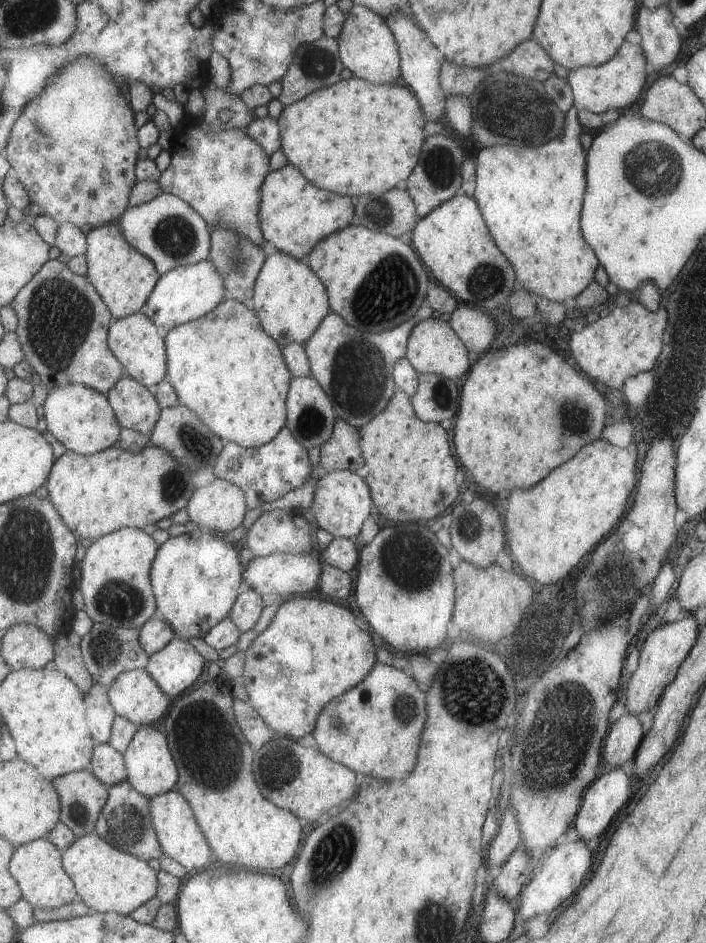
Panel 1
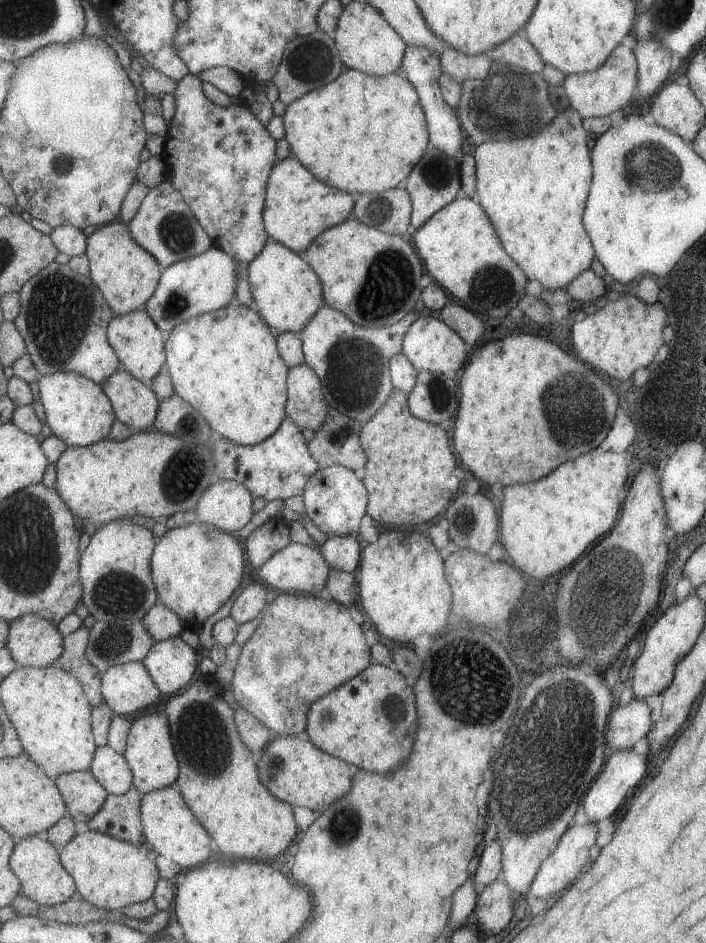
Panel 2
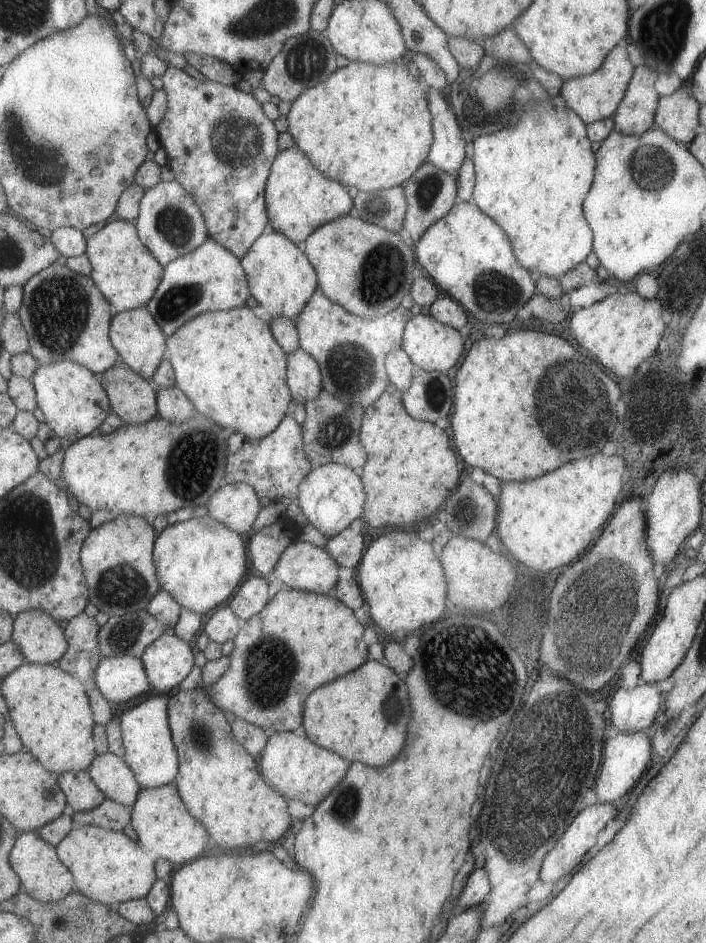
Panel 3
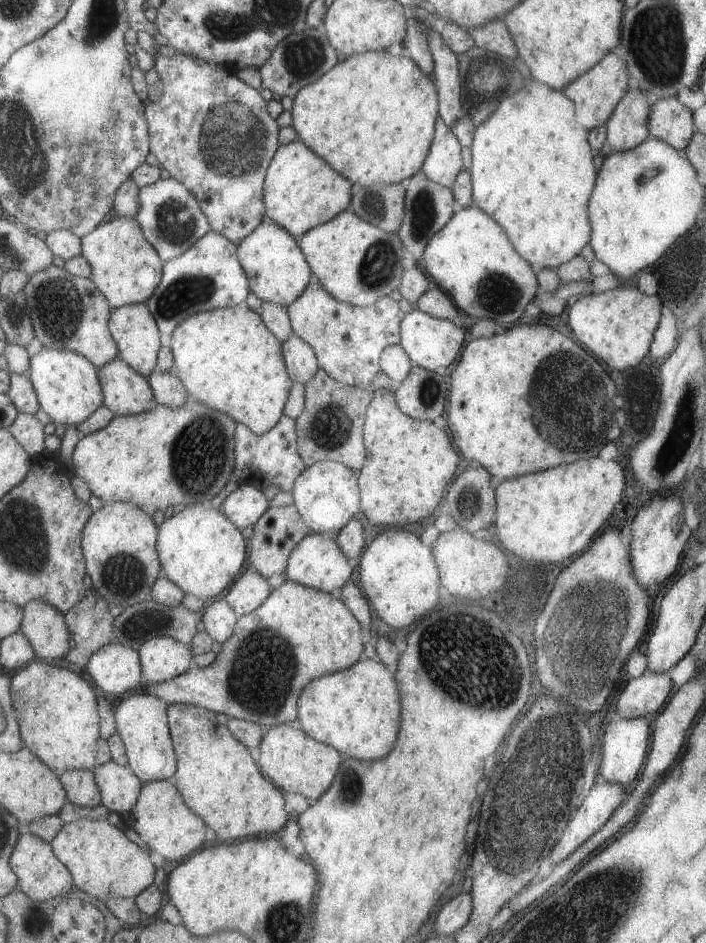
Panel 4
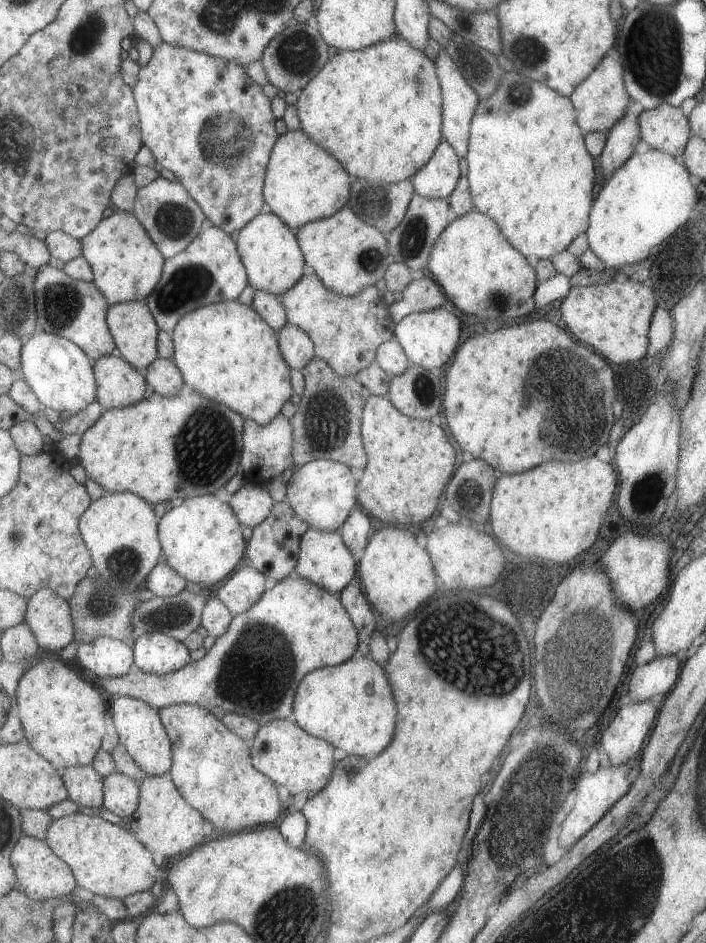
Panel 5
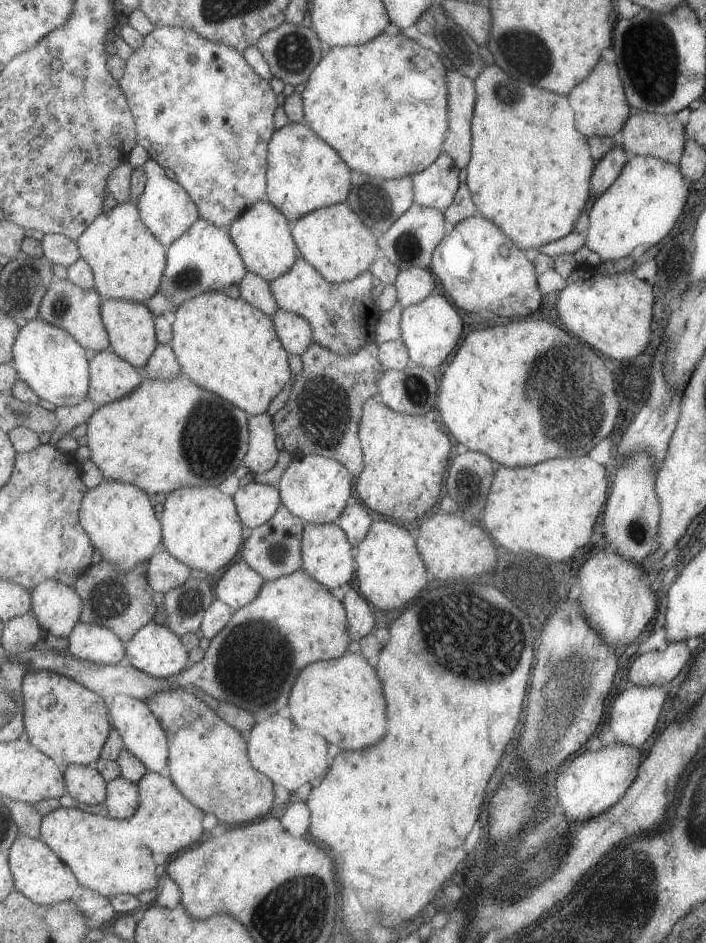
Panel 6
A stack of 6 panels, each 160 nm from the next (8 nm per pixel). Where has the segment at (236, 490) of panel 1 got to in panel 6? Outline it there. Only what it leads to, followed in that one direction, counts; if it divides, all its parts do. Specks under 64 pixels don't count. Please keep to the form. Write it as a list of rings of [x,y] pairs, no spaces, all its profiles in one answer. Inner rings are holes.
[[[255,481],[239,488],[233,497],[244,525],[250,529],[269,522],[283,504],[279,488]]]

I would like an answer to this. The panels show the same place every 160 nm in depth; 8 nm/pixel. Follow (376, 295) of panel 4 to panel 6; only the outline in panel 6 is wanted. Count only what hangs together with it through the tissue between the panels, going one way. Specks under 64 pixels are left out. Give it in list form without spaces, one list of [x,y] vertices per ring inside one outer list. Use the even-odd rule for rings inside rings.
[[[347,202],[310,212],[293,223],[292,233],[301,254],[332,283],[355,280],[382,255],[379,233],[367,226]]]

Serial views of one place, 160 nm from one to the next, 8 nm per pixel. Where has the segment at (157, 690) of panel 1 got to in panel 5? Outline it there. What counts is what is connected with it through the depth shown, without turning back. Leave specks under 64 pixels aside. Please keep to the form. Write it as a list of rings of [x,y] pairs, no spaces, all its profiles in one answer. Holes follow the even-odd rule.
[[[108,636],[79,643],[77,658],[98,680],[128,675],[136,664],[134,646]]]

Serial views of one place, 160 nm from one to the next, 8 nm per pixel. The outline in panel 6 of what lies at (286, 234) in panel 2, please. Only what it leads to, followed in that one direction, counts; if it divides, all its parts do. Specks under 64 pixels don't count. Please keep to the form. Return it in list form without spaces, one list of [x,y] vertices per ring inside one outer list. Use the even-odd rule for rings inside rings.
[[[287,122],[284,127],[276,130],[270,145],[268,156],[268,195],[271,202],[285,214],[286,218],[295,223],[310,212],[330,207],[334,204],[347,202],[352,193],[353,168],[344,161],[340,152],[322,139],[314,128],[305,123]]]

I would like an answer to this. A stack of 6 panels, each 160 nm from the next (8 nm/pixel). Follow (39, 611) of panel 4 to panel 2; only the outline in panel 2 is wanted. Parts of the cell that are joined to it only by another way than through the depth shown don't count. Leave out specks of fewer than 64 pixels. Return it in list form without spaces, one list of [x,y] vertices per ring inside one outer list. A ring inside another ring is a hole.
[[[37,613],[11,622],[7,648],[21,666],[37,668],[58,665],[58,658],[65,652],[64,637],[57,624]]]

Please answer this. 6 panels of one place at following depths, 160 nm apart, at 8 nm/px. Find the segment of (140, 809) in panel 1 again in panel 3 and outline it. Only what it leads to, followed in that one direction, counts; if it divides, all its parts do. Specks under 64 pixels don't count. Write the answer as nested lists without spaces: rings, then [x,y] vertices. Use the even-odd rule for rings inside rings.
[[[105,799],[99,808],[74,812],[73,818],[76,826],[95,825],[112,831],[122,831],[131,824],[133,807],[127,806],[113,799]]]

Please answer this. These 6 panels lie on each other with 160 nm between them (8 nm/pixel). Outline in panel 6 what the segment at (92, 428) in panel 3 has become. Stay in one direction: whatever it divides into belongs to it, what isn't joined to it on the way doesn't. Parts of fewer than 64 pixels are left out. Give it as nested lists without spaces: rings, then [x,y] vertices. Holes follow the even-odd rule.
[[[37,318],[34,321],[29,321],[20,330],[19,336],[17,337],[16,343],[14,344],[15,362],[13,364],[19,371],[20,378],[23,379],[40,396],[40,398],[52,402],[57,408],[72,407],[81,404],[85,399],[87,399],[90,391],[90,358],[87,358],[85,354],[87,354],[87,350],[85,350],[85,347],[68,330],[48,323],[41,318]]]

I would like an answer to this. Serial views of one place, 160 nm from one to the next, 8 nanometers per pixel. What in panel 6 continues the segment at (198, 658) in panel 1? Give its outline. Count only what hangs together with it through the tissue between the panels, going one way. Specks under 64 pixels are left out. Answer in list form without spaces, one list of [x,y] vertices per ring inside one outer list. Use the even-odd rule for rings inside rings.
[[[155,621],[146,624],[126,643],[131,665],[157,678],[169,678],[191,666],[190,650],[172,628]]]

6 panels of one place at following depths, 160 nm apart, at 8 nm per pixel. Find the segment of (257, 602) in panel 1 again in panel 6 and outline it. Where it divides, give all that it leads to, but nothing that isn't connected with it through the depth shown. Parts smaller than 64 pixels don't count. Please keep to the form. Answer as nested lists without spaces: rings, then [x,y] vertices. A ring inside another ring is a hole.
[[[240,560],[225,570],[216,584],[216,599],[232,606],[236,611],[251,604],[267,582],[247,561]]]

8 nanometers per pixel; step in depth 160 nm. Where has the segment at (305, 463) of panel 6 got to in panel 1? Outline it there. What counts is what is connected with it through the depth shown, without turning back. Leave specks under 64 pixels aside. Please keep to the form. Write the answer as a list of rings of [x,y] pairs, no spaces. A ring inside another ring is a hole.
[[[347,469],[327,472],[318,480],[312,510],[320,528],[333,537],[354,539],[362,533],[365,520],[373,516],[376,507],[373,490],[365,478]]]

